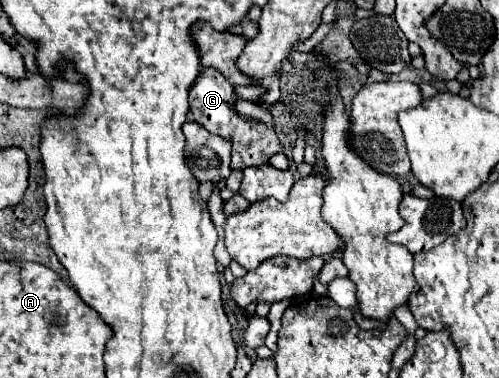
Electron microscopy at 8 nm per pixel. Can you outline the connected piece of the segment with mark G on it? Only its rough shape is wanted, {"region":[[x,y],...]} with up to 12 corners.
{"region":[[201,68],[189,88],[193,120],[233,144],[231,168],[269,164],[275,130],[233,110],[235,86]]}

